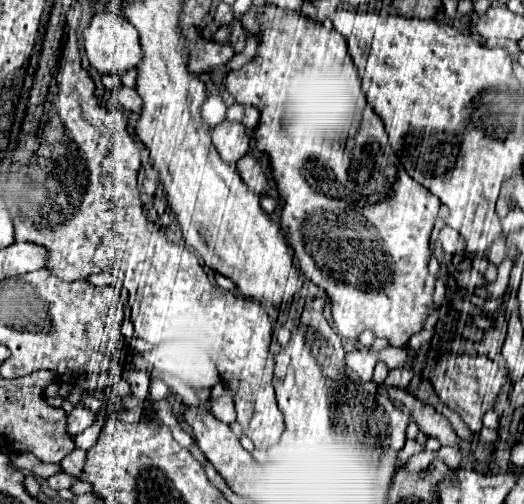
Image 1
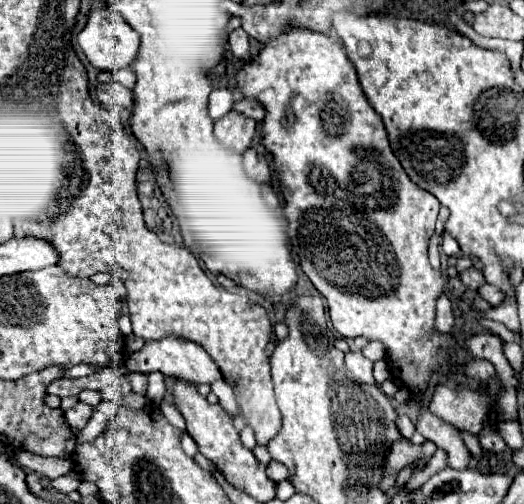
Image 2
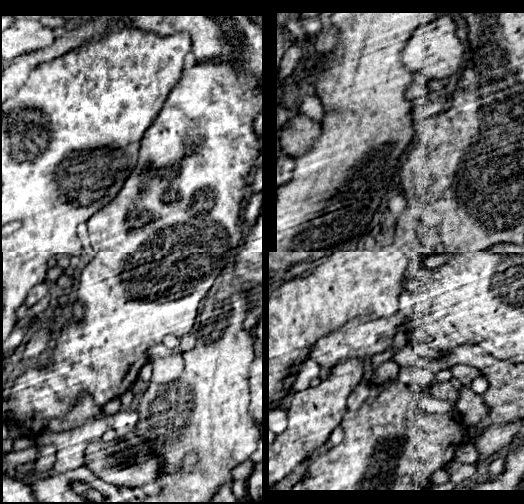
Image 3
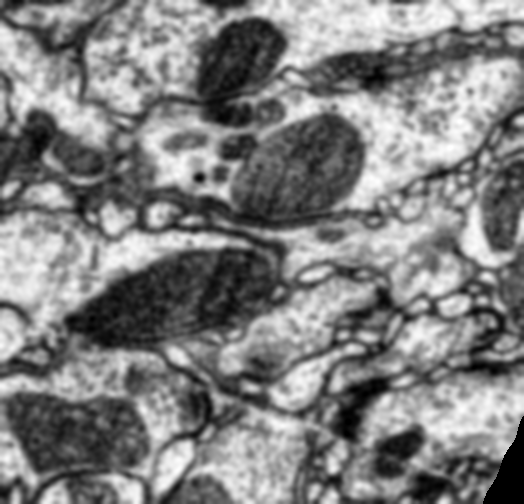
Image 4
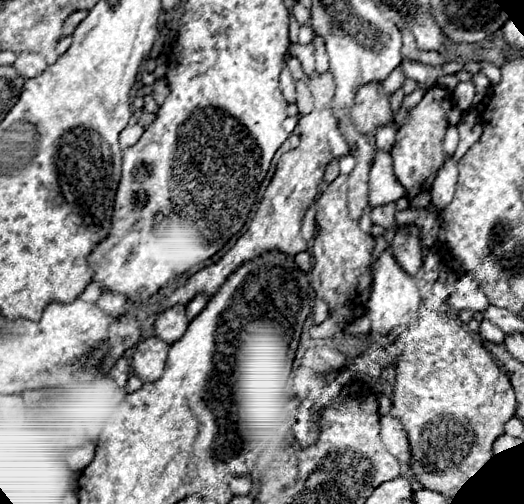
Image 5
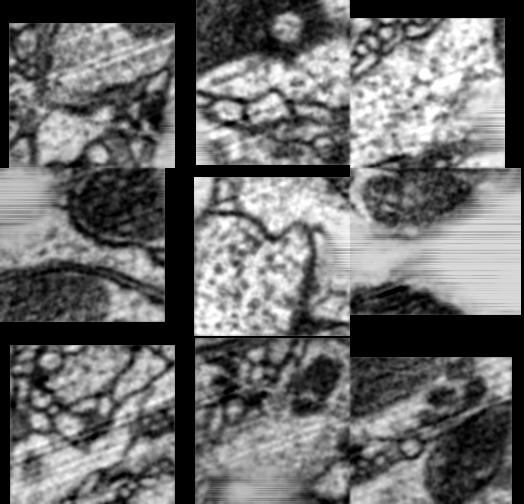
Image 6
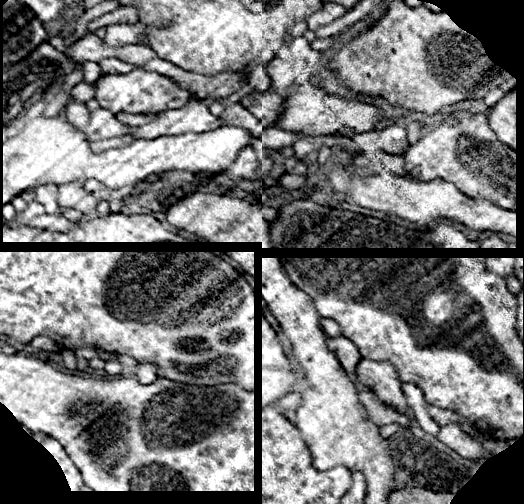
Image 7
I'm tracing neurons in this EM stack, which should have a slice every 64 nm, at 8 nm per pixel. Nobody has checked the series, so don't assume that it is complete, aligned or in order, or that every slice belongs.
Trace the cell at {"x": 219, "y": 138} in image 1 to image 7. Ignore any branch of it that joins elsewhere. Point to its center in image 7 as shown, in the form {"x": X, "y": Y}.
{"x": 381, "y": 378}

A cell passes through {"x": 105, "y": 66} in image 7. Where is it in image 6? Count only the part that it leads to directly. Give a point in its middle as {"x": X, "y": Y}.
{"x": 50, "y": 361}

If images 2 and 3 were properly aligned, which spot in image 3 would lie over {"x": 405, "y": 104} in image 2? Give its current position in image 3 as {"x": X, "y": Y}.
{"x": 120, "y": 120}

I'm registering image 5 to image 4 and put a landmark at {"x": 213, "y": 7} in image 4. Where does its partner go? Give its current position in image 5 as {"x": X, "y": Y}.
{"x": 27, "y": 169}

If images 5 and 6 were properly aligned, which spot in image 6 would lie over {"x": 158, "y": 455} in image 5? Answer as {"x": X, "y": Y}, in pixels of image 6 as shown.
{"x": 334, "y": 43}

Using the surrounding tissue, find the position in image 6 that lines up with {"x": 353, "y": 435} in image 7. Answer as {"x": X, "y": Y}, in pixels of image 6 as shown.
{"x": 282, "y": 189}

